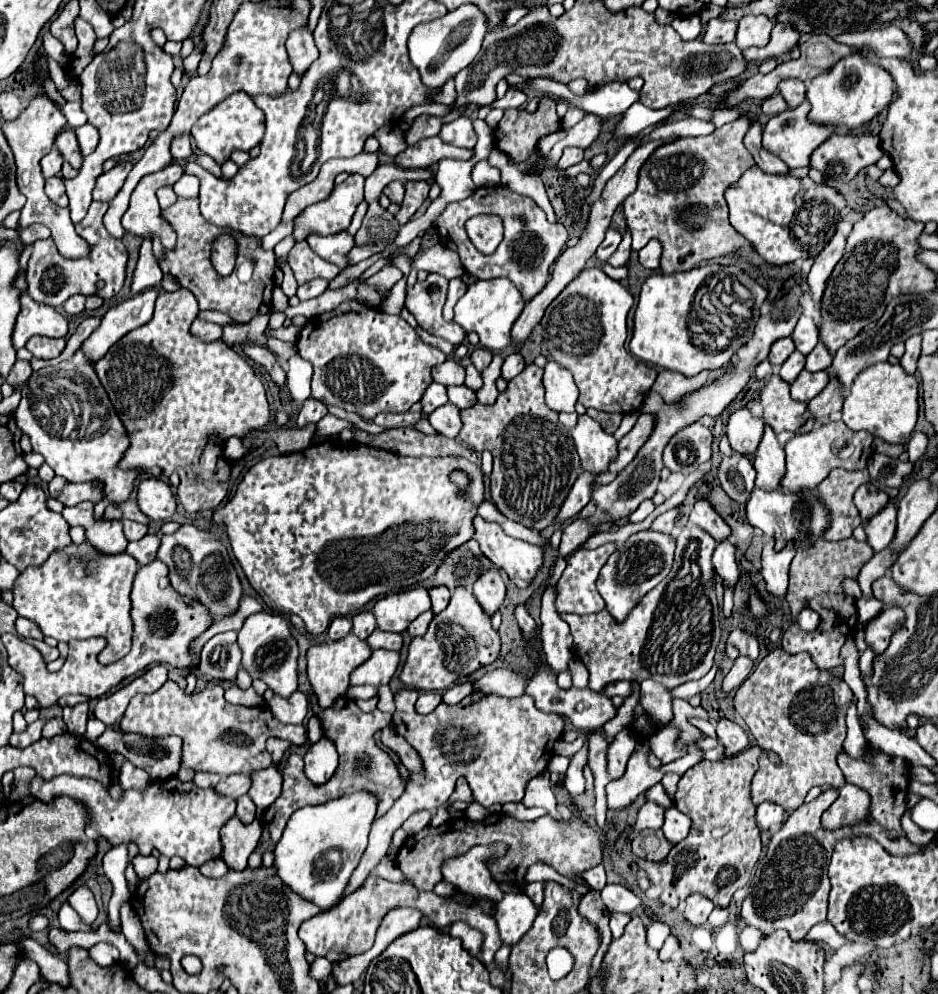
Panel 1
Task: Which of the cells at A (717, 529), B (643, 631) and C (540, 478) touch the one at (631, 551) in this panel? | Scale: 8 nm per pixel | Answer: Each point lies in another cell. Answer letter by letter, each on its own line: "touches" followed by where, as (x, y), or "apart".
A: apart
B: touches (649, 591)
C: apart

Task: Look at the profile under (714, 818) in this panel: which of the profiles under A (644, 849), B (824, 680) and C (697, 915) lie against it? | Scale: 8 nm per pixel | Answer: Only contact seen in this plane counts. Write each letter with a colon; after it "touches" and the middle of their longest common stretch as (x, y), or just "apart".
A: touches (655, 861)
B: touches (754, 773)
C: touches (703, 896)

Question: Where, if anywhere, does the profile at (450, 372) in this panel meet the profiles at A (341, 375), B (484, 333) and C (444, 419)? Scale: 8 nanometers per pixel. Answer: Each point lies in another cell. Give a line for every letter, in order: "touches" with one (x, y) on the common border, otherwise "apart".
A: touches (437, 365)
B: apart
C: apart

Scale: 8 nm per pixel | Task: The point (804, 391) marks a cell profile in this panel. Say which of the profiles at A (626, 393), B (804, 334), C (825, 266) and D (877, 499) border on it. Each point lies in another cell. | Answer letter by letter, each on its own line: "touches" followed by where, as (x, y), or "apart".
A: apart
B: apart
C: apart
D: apart

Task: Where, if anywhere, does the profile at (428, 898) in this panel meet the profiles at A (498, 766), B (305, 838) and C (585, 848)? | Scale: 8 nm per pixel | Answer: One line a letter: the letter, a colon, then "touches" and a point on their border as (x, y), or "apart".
A: touches (360, 886)
B: touches (335, 905)
C: touches (416, 887)

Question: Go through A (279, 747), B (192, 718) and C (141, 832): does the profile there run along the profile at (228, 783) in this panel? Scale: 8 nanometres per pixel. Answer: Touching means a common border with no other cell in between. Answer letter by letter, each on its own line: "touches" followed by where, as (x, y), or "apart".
A: apart
B: touches (235, 773)
C: touches (223, 796)

